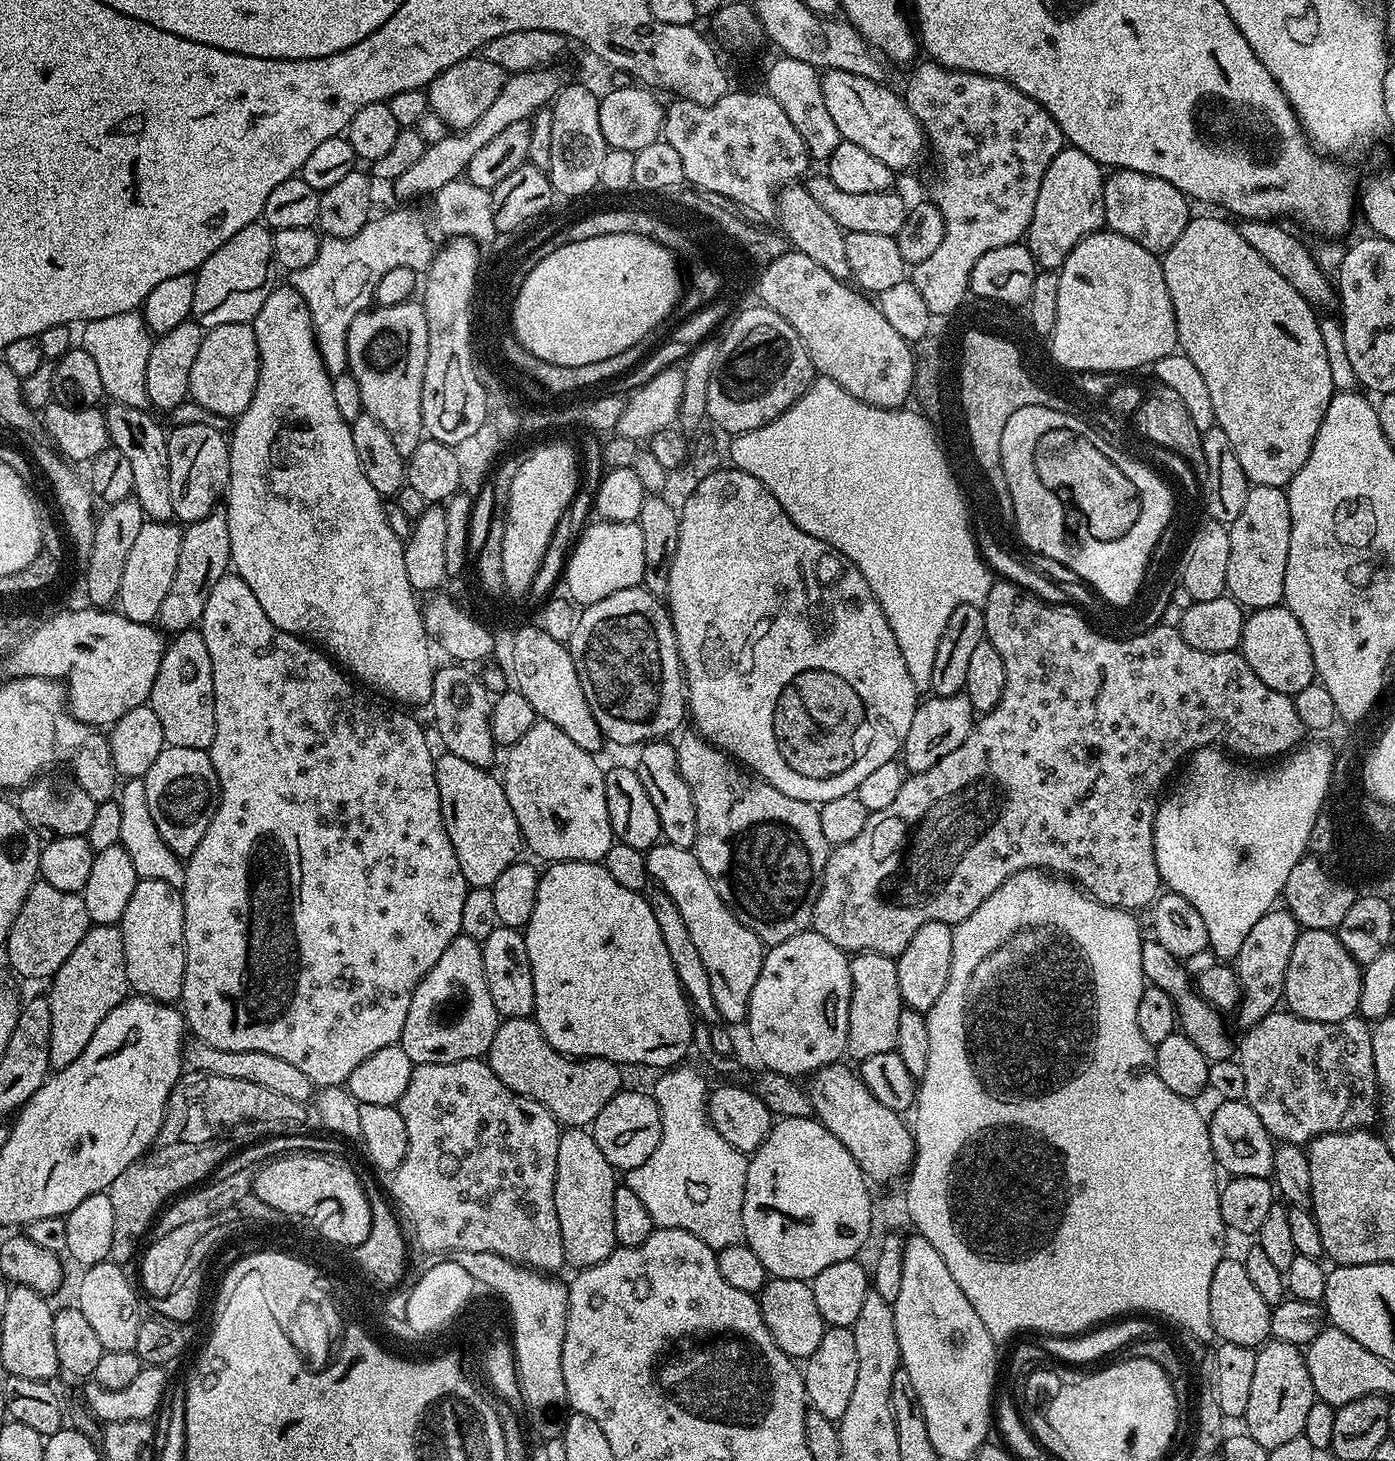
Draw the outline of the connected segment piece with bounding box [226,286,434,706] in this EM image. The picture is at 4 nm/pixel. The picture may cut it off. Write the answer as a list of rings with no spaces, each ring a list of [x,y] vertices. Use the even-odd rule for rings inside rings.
[[[273,287],[266,302],[262,302],[262,310],[258,310],[258,314],[250,323],[254,330],[254,338],[258,342],[260,369],[258,382],[254,386],[254,396],[250,398],[250,406],[246,406],[244,413],[235,417],[228,440],[230,478],[226,489],[226,502],[228,500],[226,511],[230,526],[231,567],[235,575],[241,576],[246,586],[254,590],[254,598],[258,598],[258,606],[266,610],[266,618],[270,618],[270,622],[274,622],[276,628],[319,646],[337,665],[347,669],[361,685],[369,684],[364,686],[371,689],[373,693],[381,692],[376,694],[383,697],[385,701],[395,702],[400,706],[427,705],[432,698],[434,663],[432,664],[432,656],[428,653],[430,637],[428,631],[424,629],[424,619],[420,617],[421,605],[418,603],[417,593],[412,591],[410,578],[406,578],[404,540],[396,536],[394,530],[390,530],[384,513],[385,501],[378,494],[378,490],[370,486],[366,474],[362,474],[362,462],[358,462],[358,454],[354,450],[352,425],[342,418],[342,414],[338,414],[338,406],[334,403],[333,377],[322,362],[322,354],[316,345],[316,335],[312,329],[312,319],[306,302],[296,288]]]

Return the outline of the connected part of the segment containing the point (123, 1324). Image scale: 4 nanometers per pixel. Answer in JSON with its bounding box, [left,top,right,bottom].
[78,1259,142,1352]

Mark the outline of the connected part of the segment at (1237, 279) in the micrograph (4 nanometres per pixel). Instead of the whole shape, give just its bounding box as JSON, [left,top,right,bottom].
[1162,216,1334,488]

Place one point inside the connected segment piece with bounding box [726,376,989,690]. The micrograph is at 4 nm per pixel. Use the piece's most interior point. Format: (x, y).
(871, 482)

